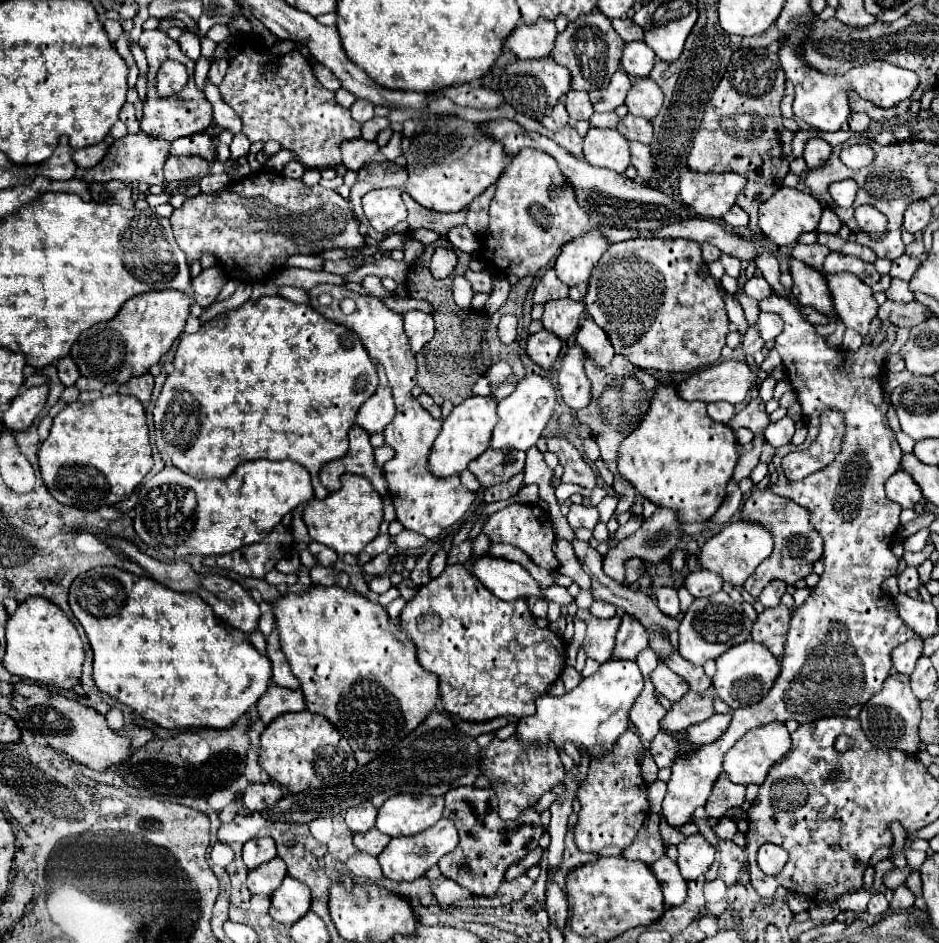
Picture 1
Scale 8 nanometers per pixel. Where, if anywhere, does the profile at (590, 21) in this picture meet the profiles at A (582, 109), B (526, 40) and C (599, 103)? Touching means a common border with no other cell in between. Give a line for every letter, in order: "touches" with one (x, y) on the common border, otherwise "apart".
A: touches (580, 90)
B: touches (555, 44)
C: touches (607, 84)

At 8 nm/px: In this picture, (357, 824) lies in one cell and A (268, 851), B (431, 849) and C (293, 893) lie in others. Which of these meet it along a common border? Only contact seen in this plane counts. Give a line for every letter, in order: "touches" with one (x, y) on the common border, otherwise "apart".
A: apart
B: apart
C: apart

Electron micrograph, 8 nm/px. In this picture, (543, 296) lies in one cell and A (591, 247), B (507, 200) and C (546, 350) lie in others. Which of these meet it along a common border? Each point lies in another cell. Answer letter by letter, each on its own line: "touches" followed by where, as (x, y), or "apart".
A: touches (559, 278)
B: touches (543, 270)
C: apart

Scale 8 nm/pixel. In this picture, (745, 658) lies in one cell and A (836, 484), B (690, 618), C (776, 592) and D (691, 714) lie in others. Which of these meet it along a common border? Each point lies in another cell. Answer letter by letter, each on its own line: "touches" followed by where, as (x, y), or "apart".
A: touches (768, 691)
B: touches (731, 646)
C: apart
D: touches (714, 690)

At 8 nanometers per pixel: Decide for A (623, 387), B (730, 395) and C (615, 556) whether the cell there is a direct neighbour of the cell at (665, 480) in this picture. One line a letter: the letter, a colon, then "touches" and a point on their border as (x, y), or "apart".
A: touches (642, 417)
B: touches (686, 399)
C: touches (676, 510)

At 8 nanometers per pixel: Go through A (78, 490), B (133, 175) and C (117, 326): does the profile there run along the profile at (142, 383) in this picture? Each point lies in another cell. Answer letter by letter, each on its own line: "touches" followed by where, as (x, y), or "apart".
A: touches (133, 397)
B: apart
C: touches (133, 378)

